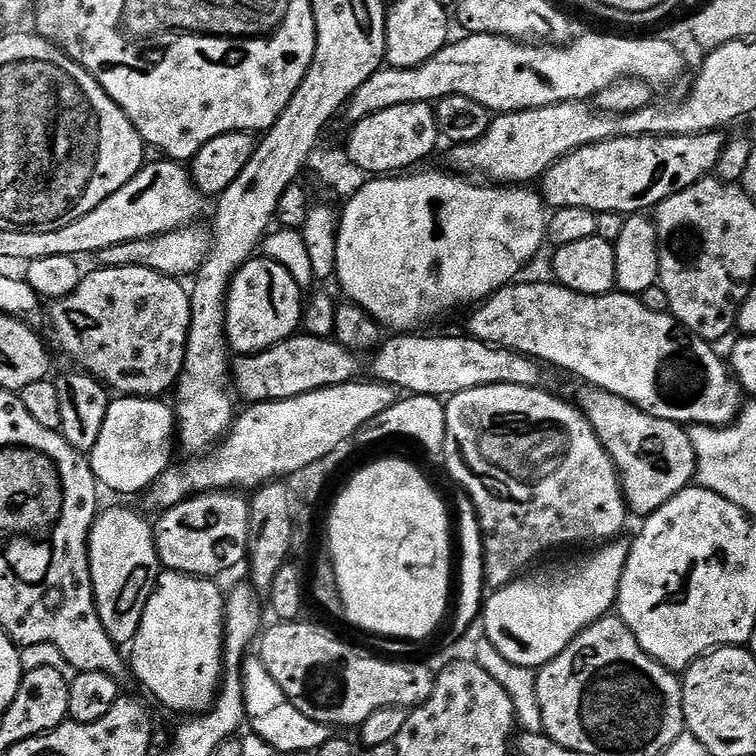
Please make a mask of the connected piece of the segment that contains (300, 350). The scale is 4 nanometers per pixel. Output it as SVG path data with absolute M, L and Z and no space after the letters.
M297 334L291 336L289 340L284 340L281 344L276 344L273 348L268 348L265 352L256 352L252 356L242 356L234 364L234 384L240 391L240 396L244 400L249 400L252 404L265 402L279 402L289 400L298 394L313 392L319 388L329 388L335 384L351 384L357 379L360 372L361 357L348 348L337 344L335 339L325 337L320 334Z

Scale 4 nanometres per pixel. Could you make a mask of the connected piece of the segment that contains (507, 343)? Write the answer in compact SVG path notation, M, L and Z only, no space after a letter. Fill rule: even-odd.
M513 282L498 292L492 293L475 309L472 316L471 335L475 339L482 340L486 344L491 344L498 348L511 348L514 352L521 352L524 356L531 356L537 362L545 360L548 364L553 364L556 368L561 368L564 372L569 372L572 376L577 376L580 380L585 380L585 385L593 388L600 388L603 392L614 394L634 406L638 406L646 414L657 416L663 420L673 420L675 424L681 426L691 426L694 424L709 424L711 428L723 428L736 419L741 407L741 389L738 387L729 365L715 352L713 345L707 340L693 338L681 325L676 323L676 317L667 311L655 312L646 307L640 296L630 296L619 290L613 290L606 296L587 296L581 292L575 292L569 288L564 288L561 284L549 282L549 284L520 284Z

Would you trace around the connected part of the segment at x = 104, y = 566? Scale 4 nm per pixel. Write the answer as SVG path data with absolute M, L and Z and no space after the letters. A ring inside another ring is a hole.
M108 508L93 520L88 533L88 565L92 575L92 596L96 600L96 609L102 626L109 638L118 646L131 645L134 634L140 625L144 613L144 601L154 584L154 577L161 567L156 556L156 539L151 523L147 524L136 512L128 508Z

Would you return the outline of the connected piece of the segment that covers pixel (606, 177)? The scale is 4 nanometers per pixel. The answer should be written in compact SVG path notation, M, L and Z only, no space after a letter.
M715 130L692 135L614 136L610 140L584 145L566 153L545 169L538 180L538 191L545 205L552 210L566 206L582 206L582 210L594 213L640 214L645 210L655 209L657 204L681 188L689 188L697 180L715 173L726 143L726 136L722 133L724 132Z

